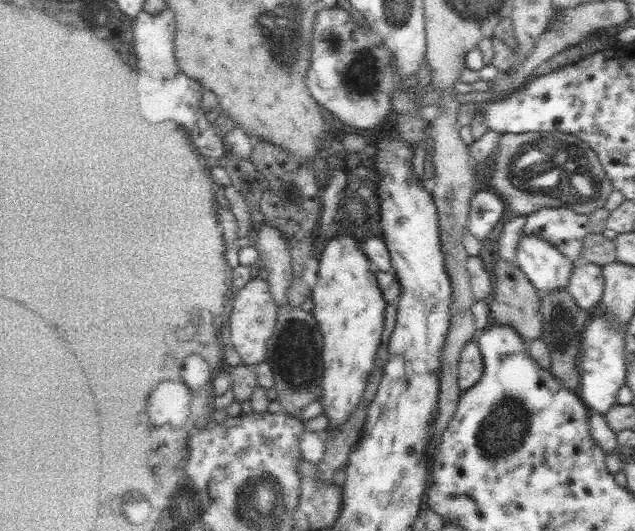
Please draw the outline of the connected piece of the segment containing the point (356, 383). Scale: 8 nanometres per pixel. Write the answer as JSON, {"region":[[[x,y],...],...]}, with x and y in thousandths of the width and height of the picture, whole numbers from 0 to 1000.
{"region":[[[548,435],[531,439],[520,450],[501,488],[499,535],[491,542],[493,582],[490,588],[510,637],[507,655],[510,702],[502,751],[510,765],[509,782],[512,780],[520,791],[518,806],[524,806],[548,793],[575,738],[586,704],[594,657],[600,650],[606,578],[611,569],[605,563],[592,512],[581,507],[580,482],[569,471],[569,460],[562,458],[562,448]]]}

